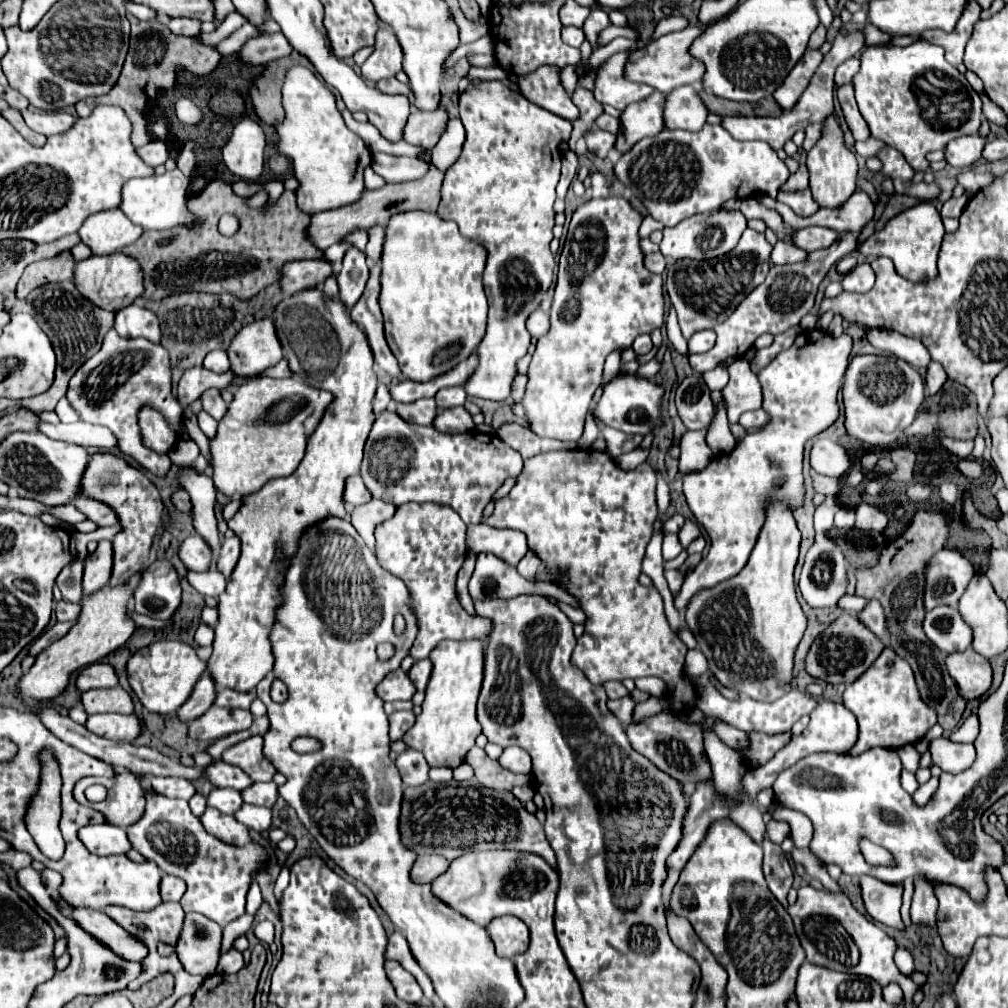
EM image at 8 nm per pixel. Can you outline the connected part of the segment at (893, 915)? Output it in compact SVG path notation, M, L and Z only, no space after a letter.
M865 875L859 879L859 885L861 885L861 897L863 897L867 913L875 921L903 931L905 925L899 915L903 887L901 885L885 885L881 881L875 881L875 877L865 877Z

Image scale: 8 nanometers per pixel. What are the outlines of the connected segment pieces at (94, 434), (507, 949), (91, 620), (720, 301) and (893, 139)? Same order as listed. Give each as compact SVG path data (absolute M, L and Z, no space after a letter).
M85 421L71 423L71 425L39 423L39 431L51 439L75 443L81 447L93 447L93 449L101 449L101 451L117 449L117 437L109 429L99 427L99 425L89 425Z
M513 915L495 917L487 931L493 937L497 955L501 957L515 957L525 953L529 947L529 927Z
M107 585L105 589L99 589L97 593L85 597L79 621L73 625L73 629L65 637L51 643L37 655L33 667L21 677L17 695L25 701L29 701L29 699L51 701L67 689L73 673L101 661L105 655L109 655L111 651L121 647L135 631L133 621L129 621L129 617L127 617L127 603L129 603L131 595L133 595L133 585L123 585L123 587Z
M745 229L739 245L731 253L705 261L681 259L669 265L665 289L673 307L677 309L683 337L689 339L697 331L713 329L717 323L723 323L737 309L737 305L765 281L769 271L769 255L771 245L765 241L765 235Z
M917 41L909 47L895 47L895 45L865 47L861 55L861 69L853 77L853 85L855 85L859 111L867 121L871 135L883 141L885 145L895 147L915 171L929 169L927 153L945 149L951 139L979 131L981 117L983 117L979 95L967 83L965 75L961 75L953 65L945 61L943 49L931 45L929 41Z

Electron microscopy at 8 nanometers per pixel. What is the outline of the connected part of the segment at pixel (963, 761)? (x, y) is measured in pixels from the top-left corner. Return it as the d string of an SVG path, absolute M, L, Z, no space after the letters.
M945 737L931 741L931 757L937 767L947 773L961 773L975 761L975 747L971 743L953 743Z

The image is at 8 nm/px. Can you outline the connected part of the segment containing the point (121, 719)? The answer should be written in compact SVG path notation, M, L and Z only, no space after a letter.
M89 715L87 729L111 741L135 741L141 735L141 721L137 715Z

